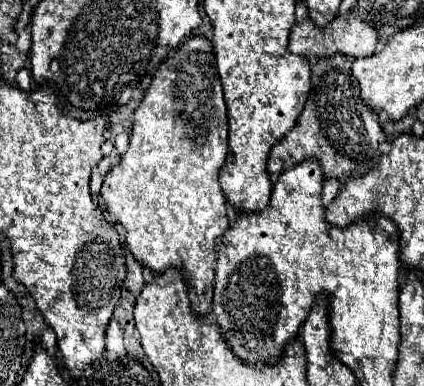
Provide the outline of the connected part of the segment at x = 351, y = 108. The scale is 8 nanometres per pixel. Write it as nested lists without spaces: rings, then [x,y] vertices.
[[[346,57],[318,59],[316,65],[312,65],[312,89],[304,111],[294,129],[272,147],[268,175],[274,179],[292,165],[316,159],[322,165],[324,181],[360,177],[378,163],[380,143],[384,143],[384,139],[382,129],[378,129],[378,115],[368,111],[360,99],[360,87],[356,87],[356,79],[352,79]]]

